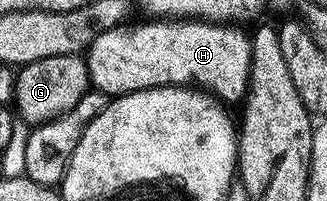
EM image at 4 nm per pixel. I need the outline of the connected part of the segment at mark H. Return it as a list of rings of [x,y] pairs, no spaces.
[[[203,21],[148,22],[152,23],[115,27],[88,46],[88,77],[95,90],[115,97],[155,87],[195,85],[225,104],[239,104],[245,98],[252,74],[252,40],[239,31],[239,26]]]

